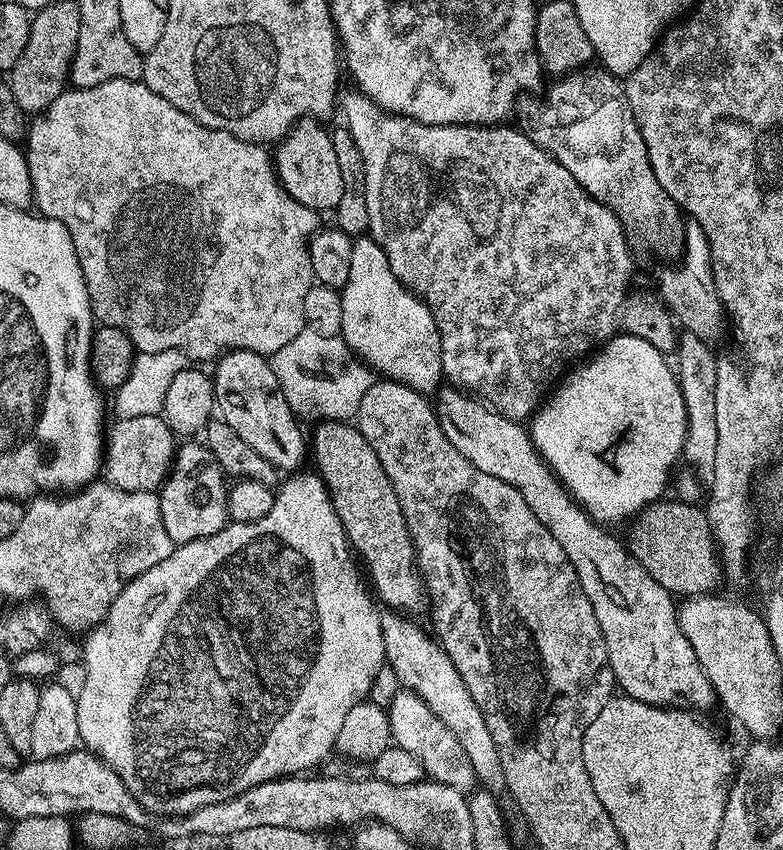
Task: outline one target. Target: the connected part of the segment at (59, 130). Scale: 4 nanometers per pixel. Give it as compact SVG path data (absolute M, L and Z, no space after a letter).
M111 80L110 82L102 82L98 86L90 86L89 88L69 87L67 90L61 92L58 98L54 98L54 102L48 107L48 111L39 113L39 115L29 123L26 137L26 155L28 157L28 169L30 170L30 182L32 183L32 195L34 197L35 207L40 207L37 208L39 215L48 216L51 220L57 220L58 222L62 222L62 226L66 226L66 230L72 239L72 245L76 251L78 262L82 266L86 290L92 303L93 317L95 317L101 325L120 327L121 330L132 339L132 344L137 353L178 350L179 352L183 352L189 361L198 362L196 360L209 360L209 362L212 362L225 350L245 348L246 350L257 352L260 356L268 358L272 353L280 350L282 347L286 347L288 343L294 342L294 338L298 338L298 334L306 328L304 299L314 283L312 263L310 262L310 254L308 253L308 241L316 235L318 229L321 227L322 221L320 220L322 220L322 216L316 209L310 206L302 206L302 202L290 198L290 194L280 185L280 179L276 177L274 160L267 147L252 144L248 140L240 140L237 136L230 135L229 132L223 132L217 128L207 128L206 125L199 124L194 118L190 118L182 110L178 110L170 102L166 102L166 98L154 94L154 90L147 88L140 80Z

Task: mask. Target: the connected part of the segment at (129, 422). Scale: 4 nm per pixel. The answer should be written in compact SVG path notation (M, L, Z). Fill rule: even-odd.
M163 415L118 418L107 429L102 474L105 481L118 489L131 492L156 492L167 480L175 460L176 435Z

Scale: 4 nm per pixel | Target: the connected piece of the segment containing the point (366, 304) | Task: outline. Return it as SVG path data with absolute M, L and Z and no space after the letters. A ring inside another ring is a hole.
M371 235L355 237L350 254L350 278L342 291L342 326L339 335L369 368L399 380L415 392L432 394L441 387L442 342L434 314L390 268L378 241Z

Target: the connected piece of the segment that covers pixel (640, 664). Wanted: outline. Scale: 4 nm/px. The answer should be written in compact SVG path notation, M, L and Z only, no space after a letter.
M443 385L435 395L434 407L443 433L450 439L451 445L463 457L470 458L478 470L486 470L486 474L494 474L494 478L502 478L510 486L517 488L526 498L526 506L534 510L538 522L558 538L558 542L570 558L584 593L590 598L594 612L602 626L604 641L608 647L608 661L621 693L633 696L647 704L661 706L683 706L688 710L708 708L717 703L716 691L708 681L704 668L698 662L698 654L694 654L694 646L686 638L680 625L678 604L674 596L667 592L646 572L646 567L638 562L629 545L611 536L605 525L595 521L571 496L567 488L560 483L556 473L549 468L534 447L529 431L519 422L506 418L500 412L487 405L483 400L453 385Z

